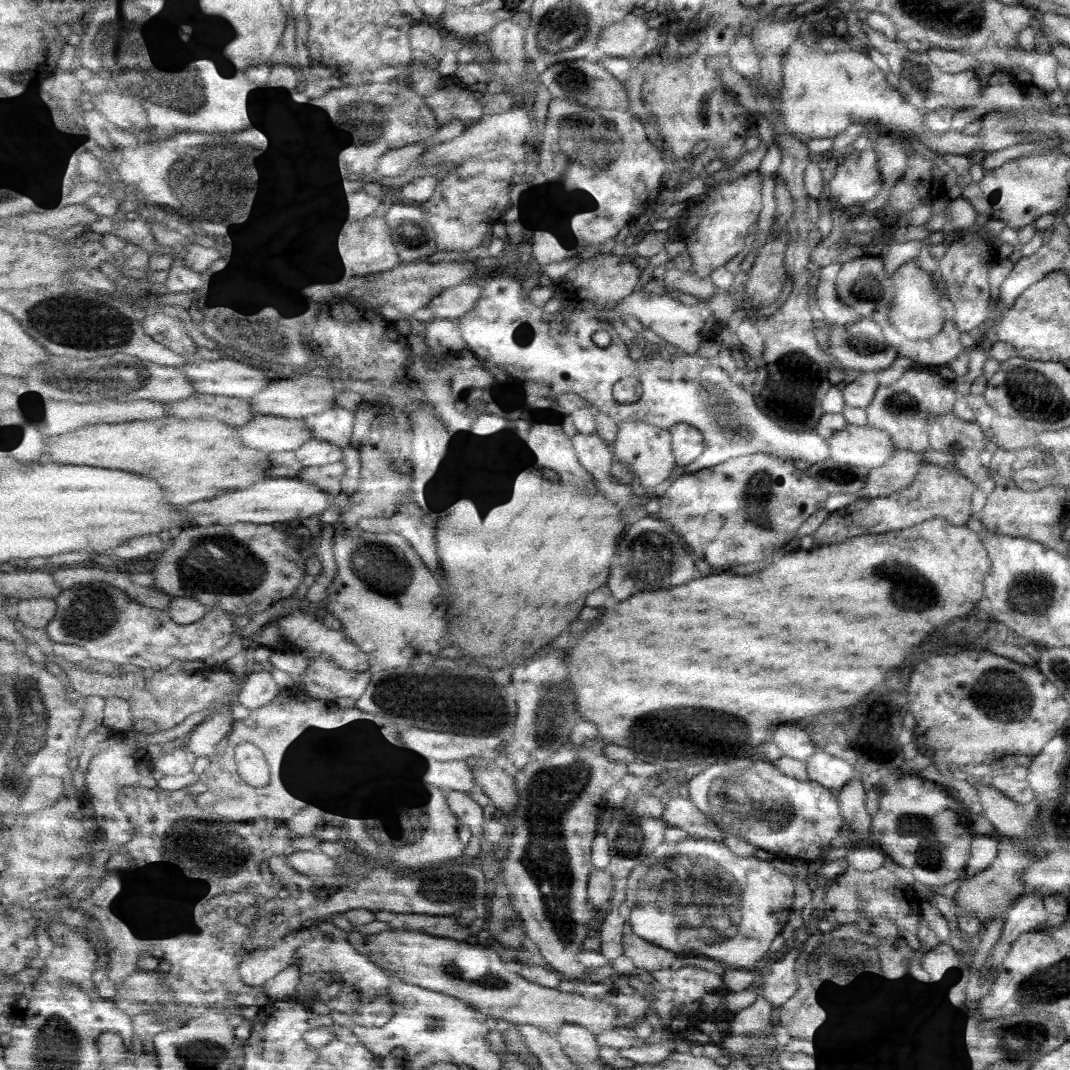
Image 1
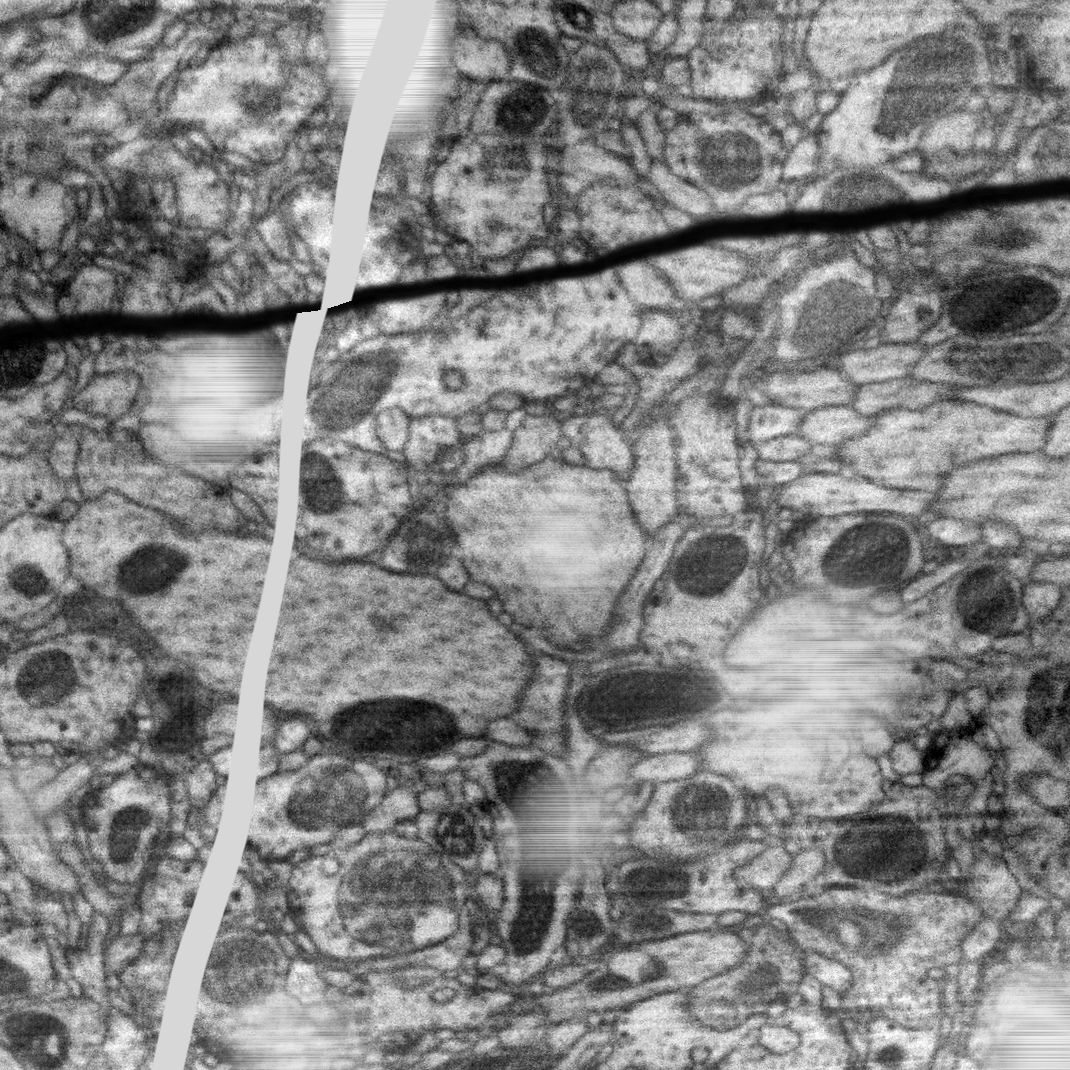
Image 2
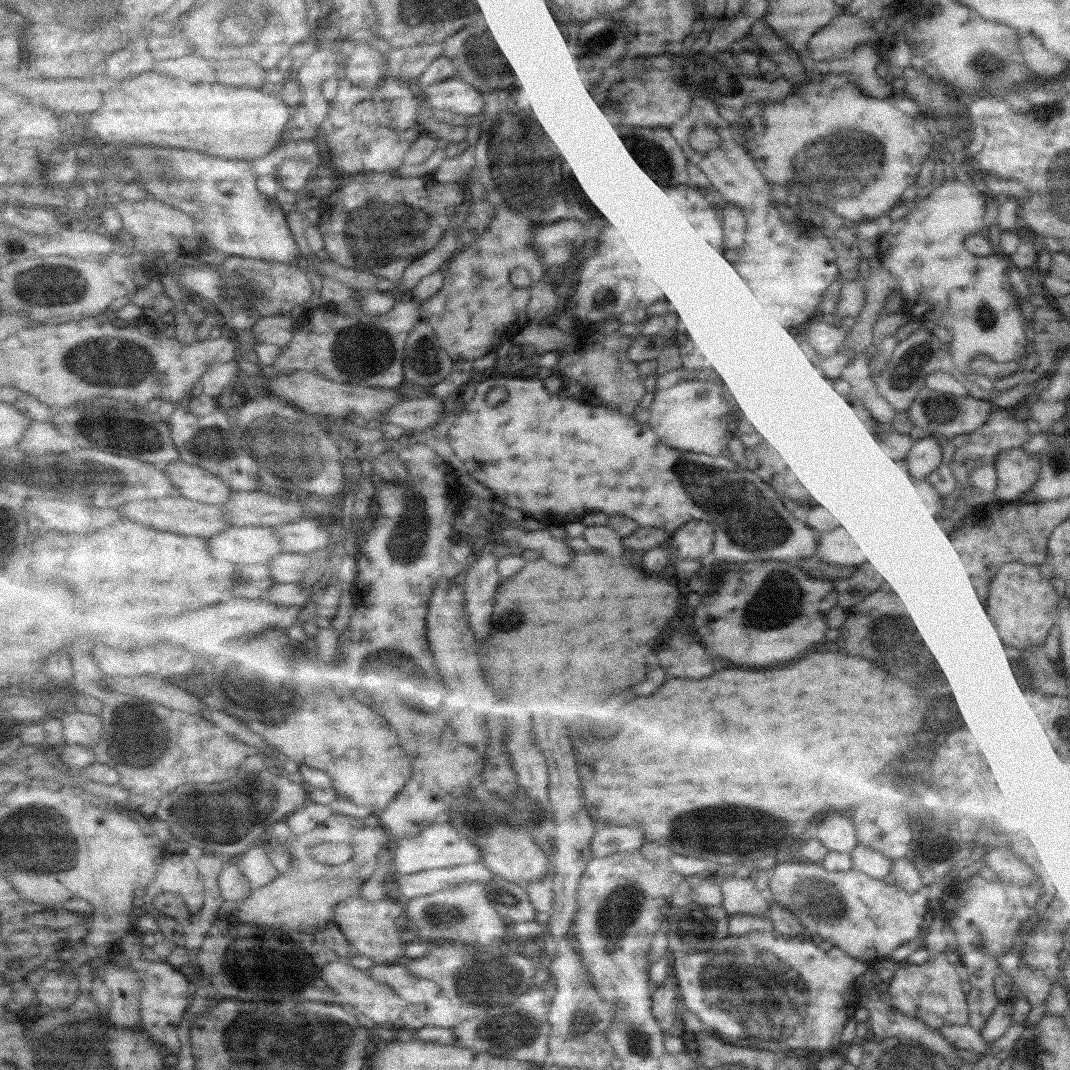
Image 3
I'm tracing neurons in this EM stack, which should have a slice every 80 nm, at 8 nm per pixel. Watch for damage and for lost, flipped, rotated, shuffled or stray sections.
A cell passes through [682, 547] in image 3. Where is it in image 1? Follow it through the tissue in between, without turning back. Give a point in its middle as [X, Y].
[689, 444]

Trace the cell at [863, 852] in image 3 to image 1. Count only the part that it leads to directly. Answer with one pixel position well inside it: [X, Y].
[832, 773]

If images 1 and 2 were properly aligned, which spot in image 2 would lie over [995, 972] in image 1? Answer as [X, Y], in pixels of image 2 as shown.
[60, 967]

